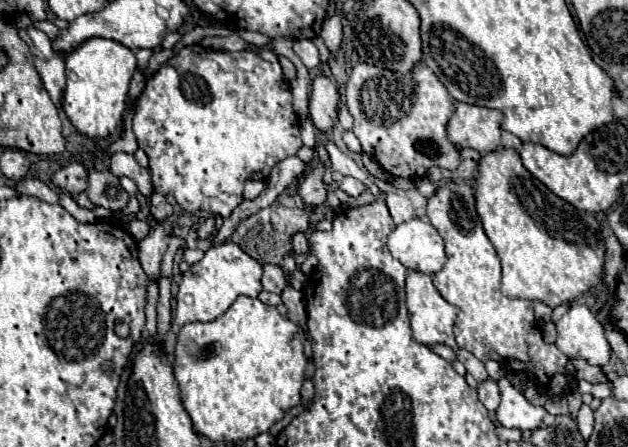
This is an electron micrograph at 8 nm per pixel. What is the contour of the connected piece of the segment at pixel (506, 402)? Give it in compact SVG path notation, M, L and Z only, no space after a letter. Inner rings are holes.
M502 377L497 383L501 391L501 403L495 411L495 417L503 427L515 427L521 431L541 427L547 411L543 407L531 405L525 395L519 393L506 377Z

